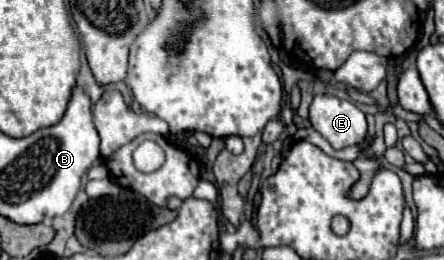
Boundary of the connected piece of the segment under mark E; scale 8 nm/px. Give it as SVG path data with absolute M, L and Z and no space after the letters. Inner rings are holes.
M315 95L309 107L309 121L313 129L331 143L333 149L357 145L367 135L365 113L351 101L331 95Z

